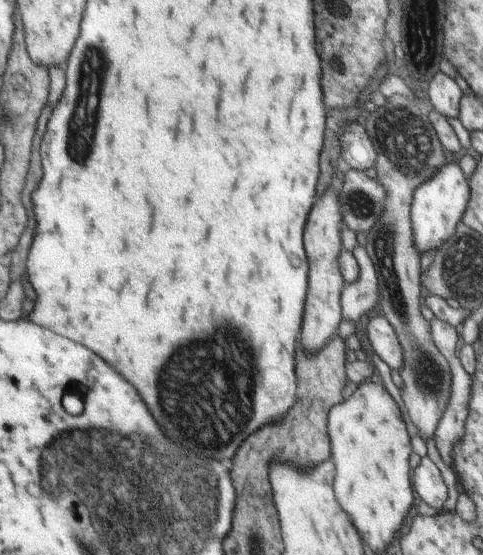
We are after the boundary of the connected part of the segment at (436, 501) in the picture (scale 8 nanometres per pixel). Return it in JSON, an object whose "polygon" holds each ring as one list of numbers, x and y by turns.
{"polygon":[[427,455,421,457,415,467,414,489,420,500,436,511,441,509,447,498,447,489,439,475,439,470]]}

